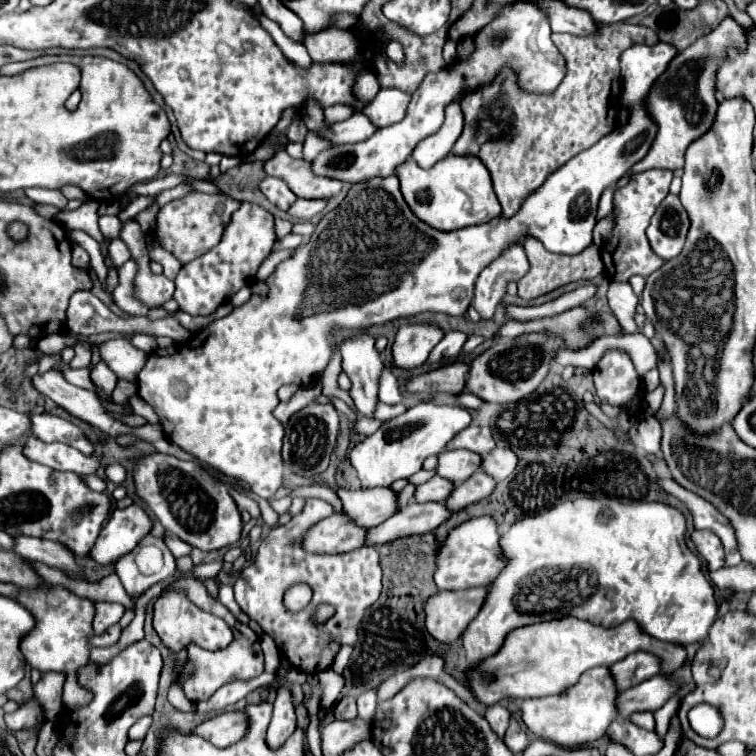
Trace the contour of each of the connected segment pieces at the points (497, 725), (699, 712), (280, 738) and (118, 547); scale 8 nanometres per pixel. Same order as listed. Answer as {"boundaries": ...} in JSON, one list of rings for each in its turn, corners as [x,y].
{"boundaries":[[[[497,703],[497,705],[493,705],[493,707],[489,707],[489,709],[485,711],[485,719],[487,719],[489,725],[493,727],[495,735],[497,735],[499,739],[503,739],[507,727],[509,727],[509,711],[507,711],[503,705]]],[[[707,703],[697,705],[691,711],[689,719],[693,719],[693,727],[697,727],[699,735],[719,735],[721,733],[723,719],[721,719],[721,713],[717,711],[717,707],[713,707],[713,705],[707,705]]],[[[279,687],[277,697],[273,703],[273,719],[267,729],[267,745],[271,749],[281,747],[287,737],[295,731],[295,707],[291,703],[291,689],[289,687]]],[[[133,503],[125,509],[115,509],[89,555],[101,565],[115,563],[121,555],[133,551],[139,541],[151,533],[151,527],[153,523],[141,505]]]]}

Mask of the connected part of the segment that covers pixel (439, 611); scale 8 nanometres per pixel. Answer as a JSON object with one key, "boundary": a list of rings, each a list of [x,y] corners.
{"boundary":[[[485,587],[463,591],[437,591],[425,603],[425,627],[441,643],[453,643],[479,613]]]}

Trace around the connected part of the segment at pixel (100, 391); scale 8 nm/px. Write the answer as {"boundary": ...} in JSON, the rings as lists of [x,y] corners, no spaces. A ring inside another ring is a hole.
{"boundary":[[[99,361],[99,365],[91,373],[91,381],[95,385],[95,393],[99,395],[99,399],[109,403],[111,401],[111,391],[115,389],[115,383],[117,383],[115,373],[103,361]]]}

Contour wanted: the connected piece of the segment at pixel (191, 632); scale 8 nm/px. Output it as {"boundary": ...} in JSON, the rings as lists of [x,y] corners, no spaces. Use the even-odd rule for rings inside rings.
{"boundary":[[[167,591],[163,593],[161,597],[155,599],[155,605],[153,605],[153,629],[157,631],[157,635],[161,637],[161,641],[173,651],[177,653],[179,649],[185,649],[191,641],[195,641],[199,647],[203,649],[209,649],[209,651],[219,651],[219,649],[225,649],[233,635],[231,635],[231,629],[227,627],[227,623],[211,613],[203,613],[201,609],[197,609],[183,591]]]}

